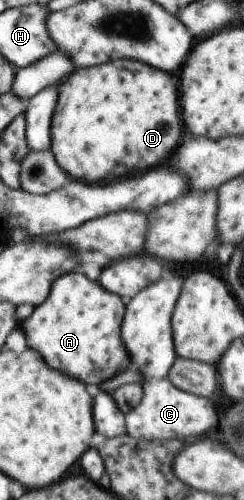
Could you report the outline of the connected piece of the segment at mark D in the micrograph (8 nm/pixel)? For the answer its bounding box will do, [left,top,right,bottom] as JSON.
[51,59,183,181]

